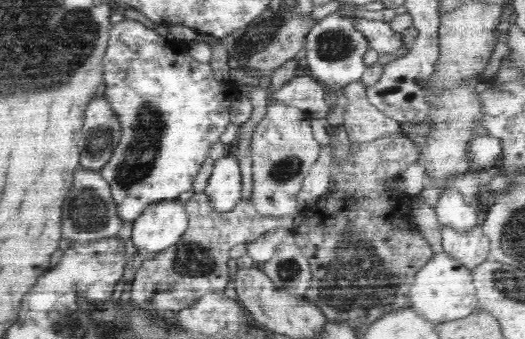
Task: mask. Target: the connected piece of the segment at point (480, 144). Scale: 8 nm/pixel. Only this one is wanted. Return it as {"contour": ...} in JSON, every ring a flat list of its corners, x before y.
{"contour":[[482,132,482,135,469,141,466,156,472,162,472,169,481,171,491,169,499,164,501,149,501,141,498,138]]}

